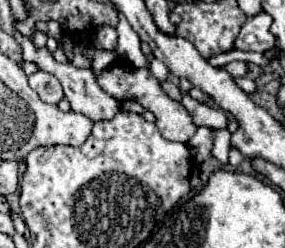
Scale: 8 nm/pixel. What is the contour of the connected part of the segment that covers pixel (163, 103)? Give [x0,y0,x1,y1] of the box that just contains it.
[98,60,196,142]

